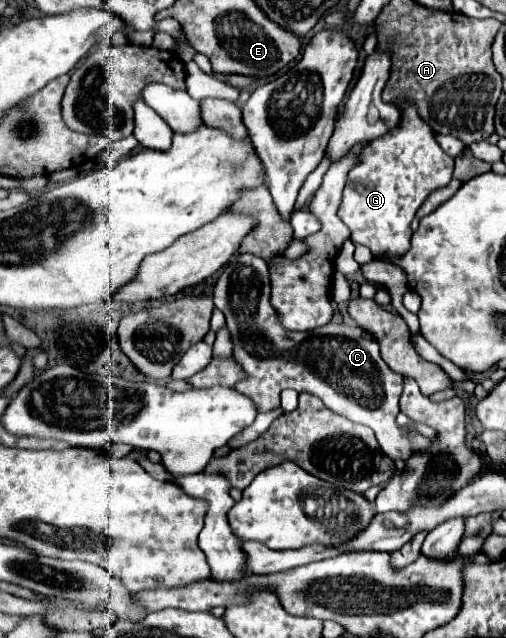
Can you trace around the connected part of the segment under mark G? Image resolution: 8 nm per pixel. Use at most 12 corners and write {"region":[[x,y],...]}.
{"region":[[407,98],[363,146],[339,218],[375,256],[409,250],[411,220],[453,158]]}

